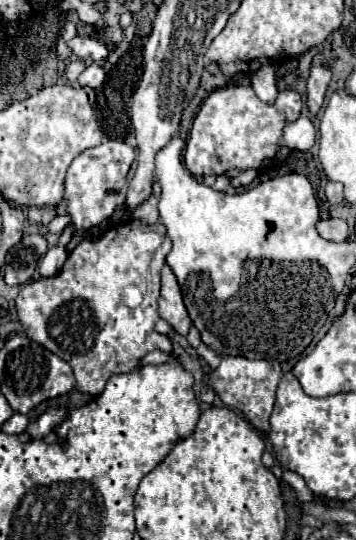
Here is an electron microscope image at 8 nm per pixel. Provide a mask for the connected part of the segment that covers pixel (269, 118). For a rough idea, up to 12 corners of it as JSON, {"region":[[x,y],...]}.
{"region":[[251,86],[213,90],[193,120],[195,176],[259,168],[299,118],[297,92],[263,104]]}

